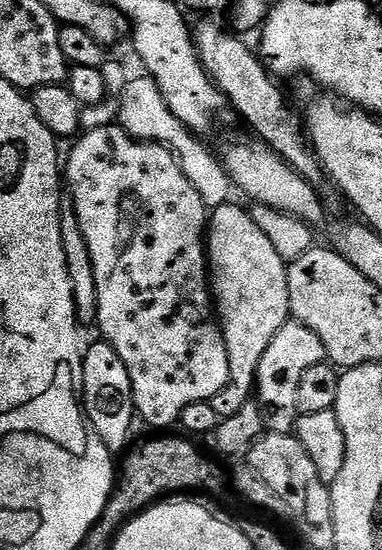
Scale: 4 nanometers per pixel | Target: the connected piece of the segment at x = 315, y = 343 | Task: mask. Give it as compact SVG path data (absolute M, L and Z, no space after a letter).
M290 320L275 332L275 340L267 344L267 352L263 352L263 360L259 360L259 372L257 373L257 385L255 387L255 401L261 408L261 415L265 421L265 429L270 434L293 434L297 419L297 405L295 404L295 392L299 389L299 379L307 368L315 368L315 364L326 361L325 349L304 324L296 320Z

